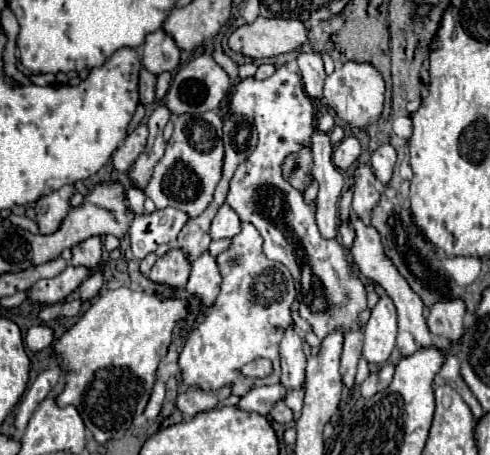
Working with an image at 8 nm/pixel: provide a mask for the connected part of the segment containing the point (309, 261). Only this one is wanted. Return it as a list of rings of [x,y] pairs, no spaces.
[[[279,66],[277,72],[265,80],[257,78],[245,78],[231,98],[231,112],[241,112],[243,116],[251,118],[255,122],[255,128],[259,132],[259,142],[253,154],[235,170],[235,176],[231,180],[231,188],[227,194],[227,204],[239,214],[241,222],[251,222],[263,236],[263,252],[271,260],[279,260],[283,266],[289,268],[295,290],[299,298],[299,316],[307,320],[313,328],[313,332],[323,340],[331,332],[353,332],[361,330],[369,320],[369,308],[367,308],[367,290],[363,282],[353,274],[347,256],[337,240],[323,240],[317,224],[315,224],[315,210],[305,204],[303,194],[293,190],[289,182],[281,174],[281,162],[285,160],[285,154],[297,152],[301,144],[311,146],[311,122],[313,122],[313,106],[303,90],[301,76],[297,72],[291,72],[287,66]]]

